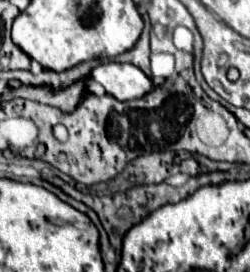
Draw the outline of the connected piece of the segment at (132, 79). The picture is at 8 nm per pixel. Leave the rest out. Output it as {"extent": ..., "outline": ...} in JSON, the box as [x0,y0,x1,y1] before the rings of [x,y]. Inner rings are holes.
{"extent":[89,64,151,100],"outline":[[[99,64],[89,76],[117,100],[135,100],[151,90],[151,80],[133,64]]]}

